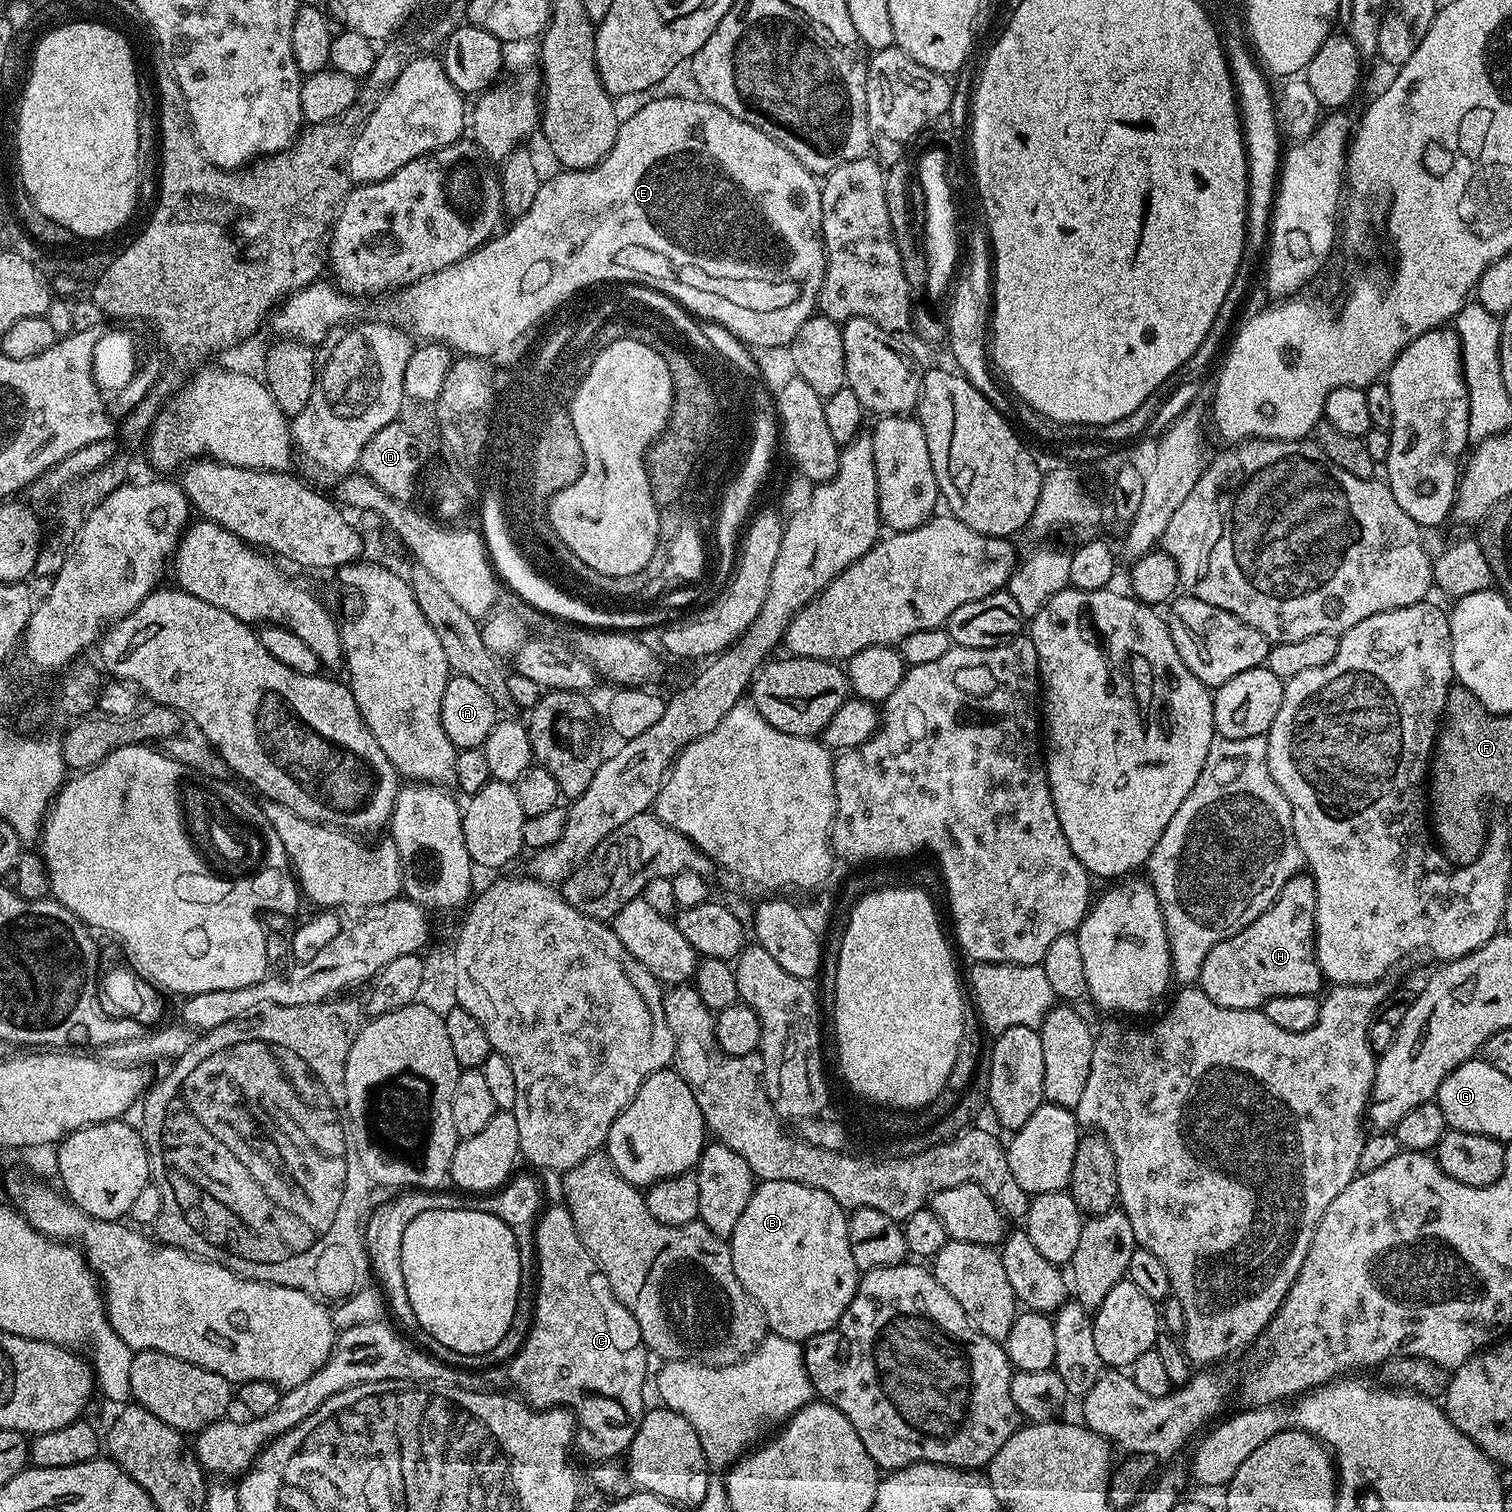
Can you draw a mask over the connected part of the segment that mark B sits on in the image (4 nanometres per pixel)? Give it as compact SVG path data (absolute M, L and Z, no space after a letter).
M798 1182L757 1183L730 1237L734 1274L758 1302L767 1331L803 1342L830 1330L856 1293L858 1270L850 1255L849 1213L830 1194Z

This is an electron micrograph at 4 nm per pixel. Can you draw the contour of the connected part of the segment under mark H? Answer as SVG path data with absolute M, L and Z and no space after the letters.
M1308 874L1291 876L1286 886L1282 886L1275 902L1257 920L1250 922L1250 926L1246 926L1238 934L1218 942L1218 946L1214 946L1210 954L1206 954L1206 962L1202 962L1198 987L1210 999L1218 1002L1218 1006L1227 1008L1260 1010L1270 998L1282 998L1286 994L1316 996L1319 993L1320 984L1325 983L1325 978L1316 961L1315 930L1316 883Z

